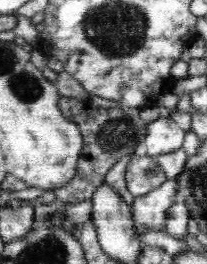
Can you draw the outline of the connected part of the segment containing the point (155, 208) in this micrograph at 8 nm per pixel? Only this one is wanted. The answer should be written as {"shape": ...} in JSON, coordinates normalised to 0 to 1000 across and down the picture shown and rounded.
{"shape":[[[841,678],[749,712],[734,727],[671,750],[647,746],[638,826],[662,894],[681,902],[710,871],[792,875],[821,788],[860,754],[860,693]]]}

